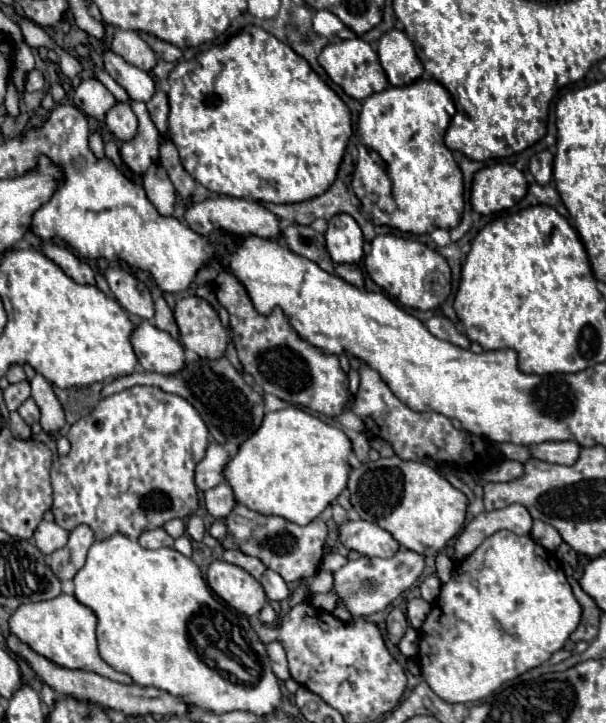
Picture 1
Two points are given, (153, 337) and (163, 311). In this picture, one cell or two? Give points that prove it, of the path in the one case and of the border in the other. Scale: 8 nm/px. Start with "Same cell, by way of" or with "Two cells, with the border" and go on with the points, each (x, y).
Two cells, with the border (153, 322), (153, 324), (156, 327), (158, 327), (158, 329), (166, 331), (166, 333), (169, 333), (174, 339), (179, 340)

